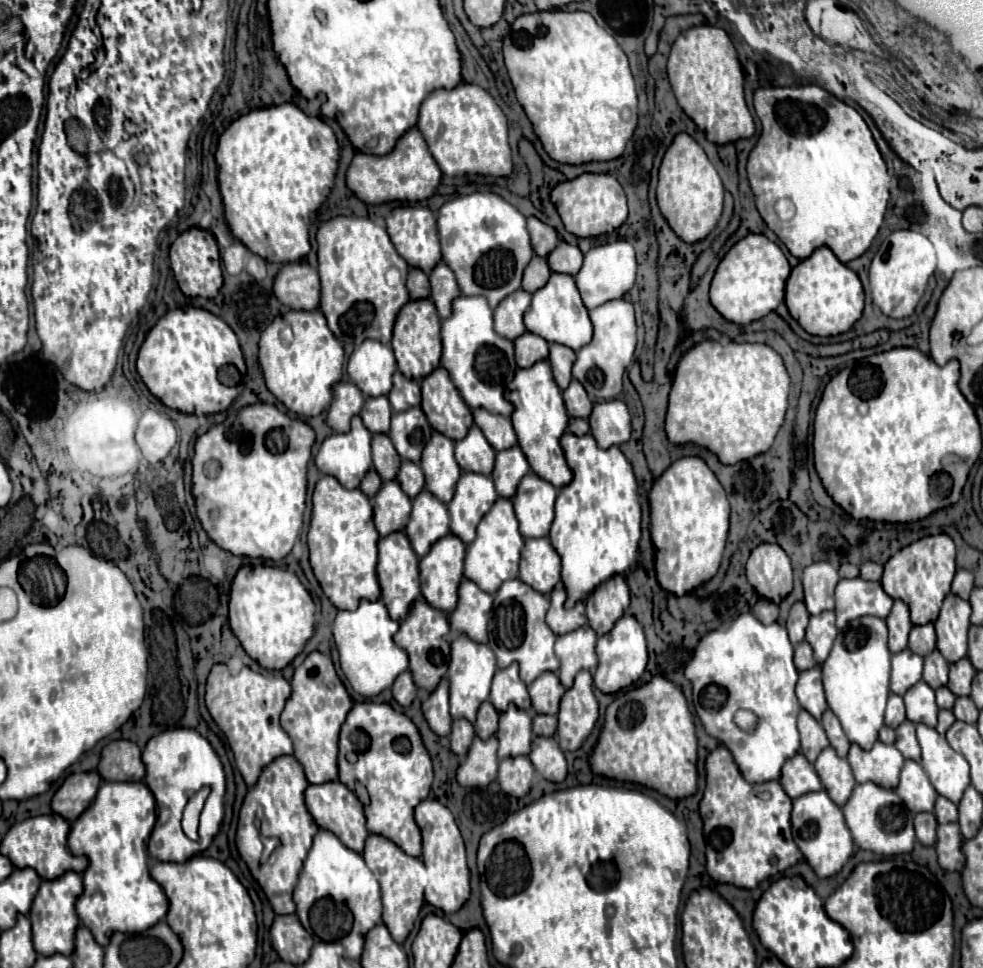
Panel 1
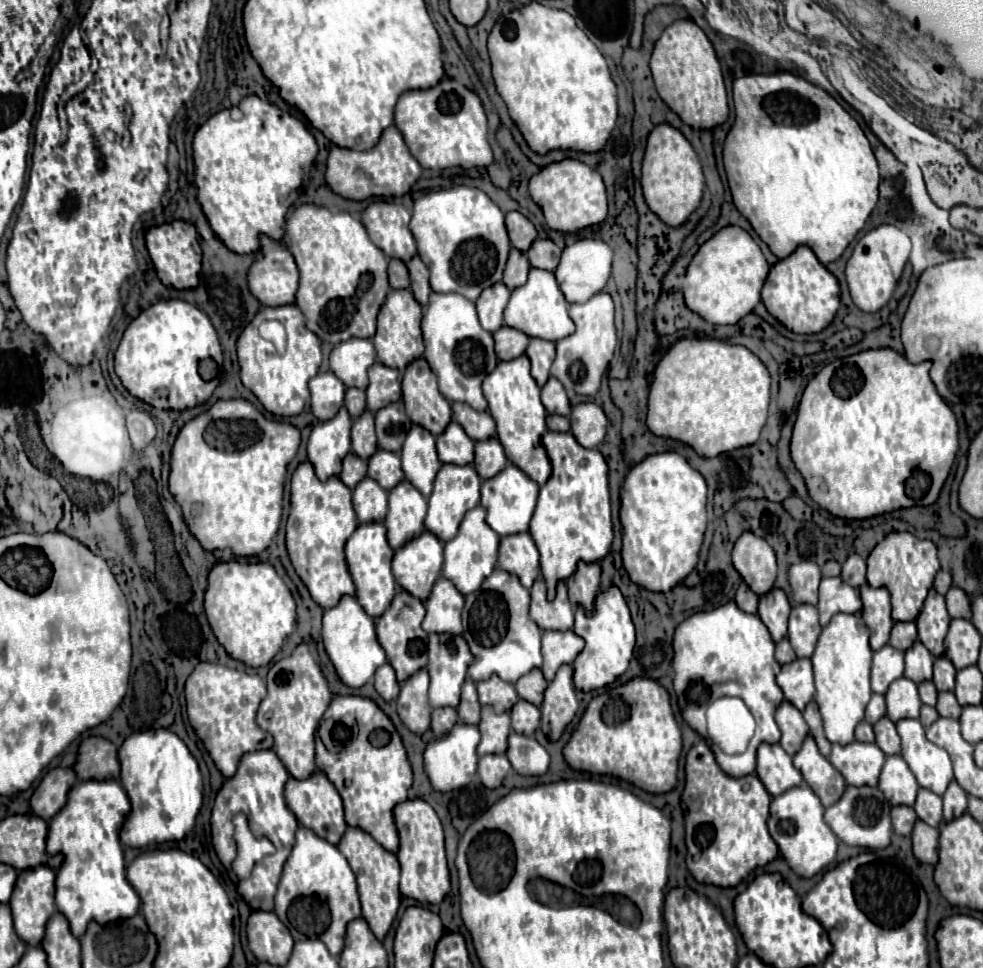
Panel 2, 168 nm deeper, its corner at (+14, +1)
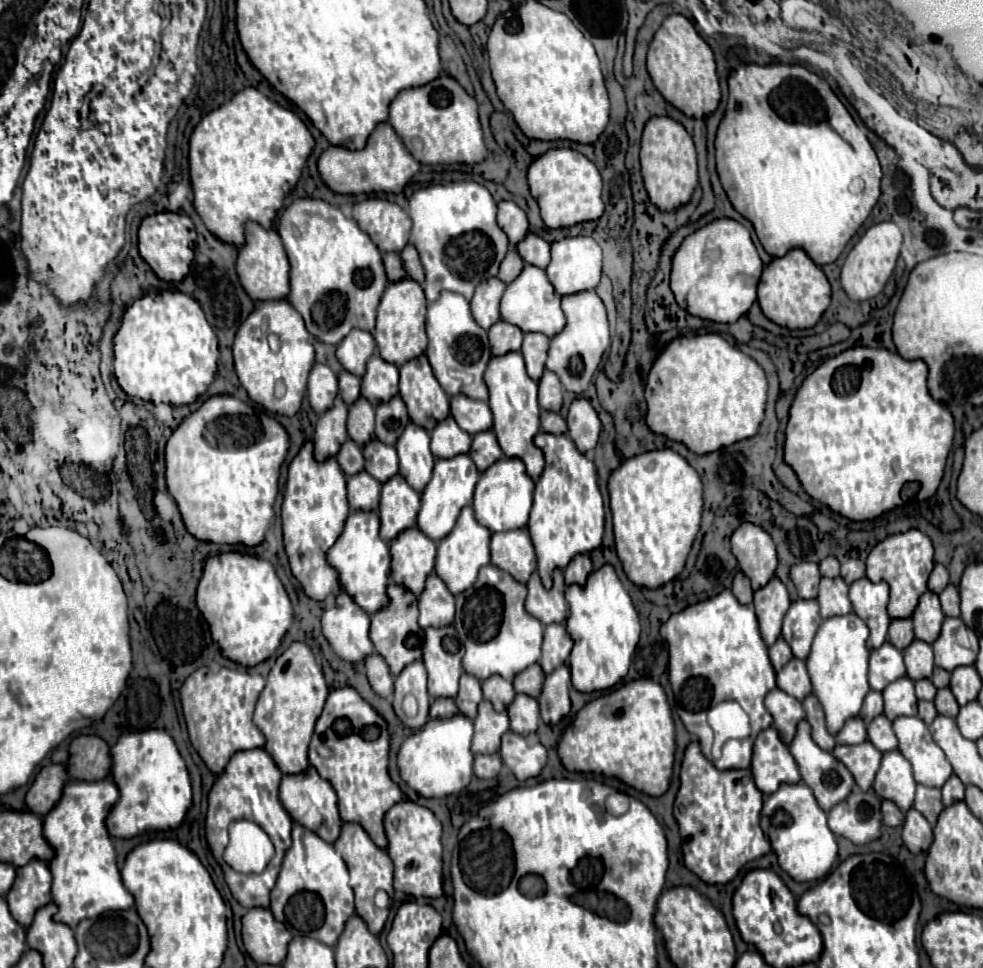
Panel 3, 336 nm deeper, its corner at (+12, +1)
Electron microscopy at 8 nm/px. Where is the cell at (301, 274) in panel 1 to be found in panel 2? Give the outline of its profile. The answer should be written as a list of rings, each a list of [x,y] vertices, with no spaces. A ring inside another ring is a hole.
[[[260,236],[260,244],[262,244],[258,250],[260,258],[256,258],[248,270],[250,292],[260,300],[262,306],[292,304],[296,290],[298,290],[298,268],[296,268],[292,254],[288,252],[288,248],[282,242],[272,240],[268,236]]]

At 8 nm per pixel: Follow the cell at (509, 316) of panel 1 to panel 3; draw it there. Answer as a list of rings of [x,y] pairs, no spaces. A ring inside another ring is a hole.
[[[490,278],[490,280],[478,284],[474,298],[470,300],[470,306],[472,306],[474,320],[484,330],[488,330],[490,326],[494,326],[494,322],[500,320],[498,304],[500,304],[504,290],[506,290],[506,284],[500,278]]]

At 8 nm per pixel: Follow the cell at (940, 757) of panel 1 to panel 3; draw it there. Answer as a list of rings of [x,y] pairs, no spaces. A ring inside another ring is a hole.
[[[896,718],[894,732],[898,738],[898,750],[912,764],[918,784],[942,788],[952,774],[952,766],[942,754],[942,748],[934,742],[928,726],[916,718]]]

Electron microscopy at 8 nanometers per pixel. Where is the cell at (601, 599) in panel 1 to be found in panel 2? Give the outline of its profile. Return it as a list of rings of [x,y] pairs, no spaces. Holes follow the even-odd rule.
[[[578,562],[576,572],[566,580],[568,586],[568,596],[572,606],[582,604],[586,610],[592,610],[594,598],[600,592],[600,564],[592,562]]]

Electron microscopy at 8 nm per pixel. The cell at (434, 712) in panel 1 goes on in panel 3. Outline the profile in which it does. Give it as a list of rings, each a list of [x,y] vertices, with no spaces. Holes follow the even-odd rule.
[[[422,660],[412,662],[410,666],[406,666],[394,680],[394,712],[396,716],[404,722],[404,726],[412,728],[412,730],[420,730],[426,722],[428,722],[428,706],[430,706],[430,698],[426,692],[426,666]],[[406,694],[412,694],[418,702],[418,714],[416,716],[406,716],[402,710],[402,700]]]

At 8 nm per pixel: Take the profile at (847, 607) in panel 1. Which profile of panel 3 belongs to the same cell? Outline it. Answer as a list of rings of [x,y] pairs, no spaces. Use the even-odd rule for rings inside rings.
[[[840,576],[822,578],[820,592],[818,592],[818,604],[820,604],[822,618],[852,612],[852,602],[848,598],[848,584],[842,582]]]

